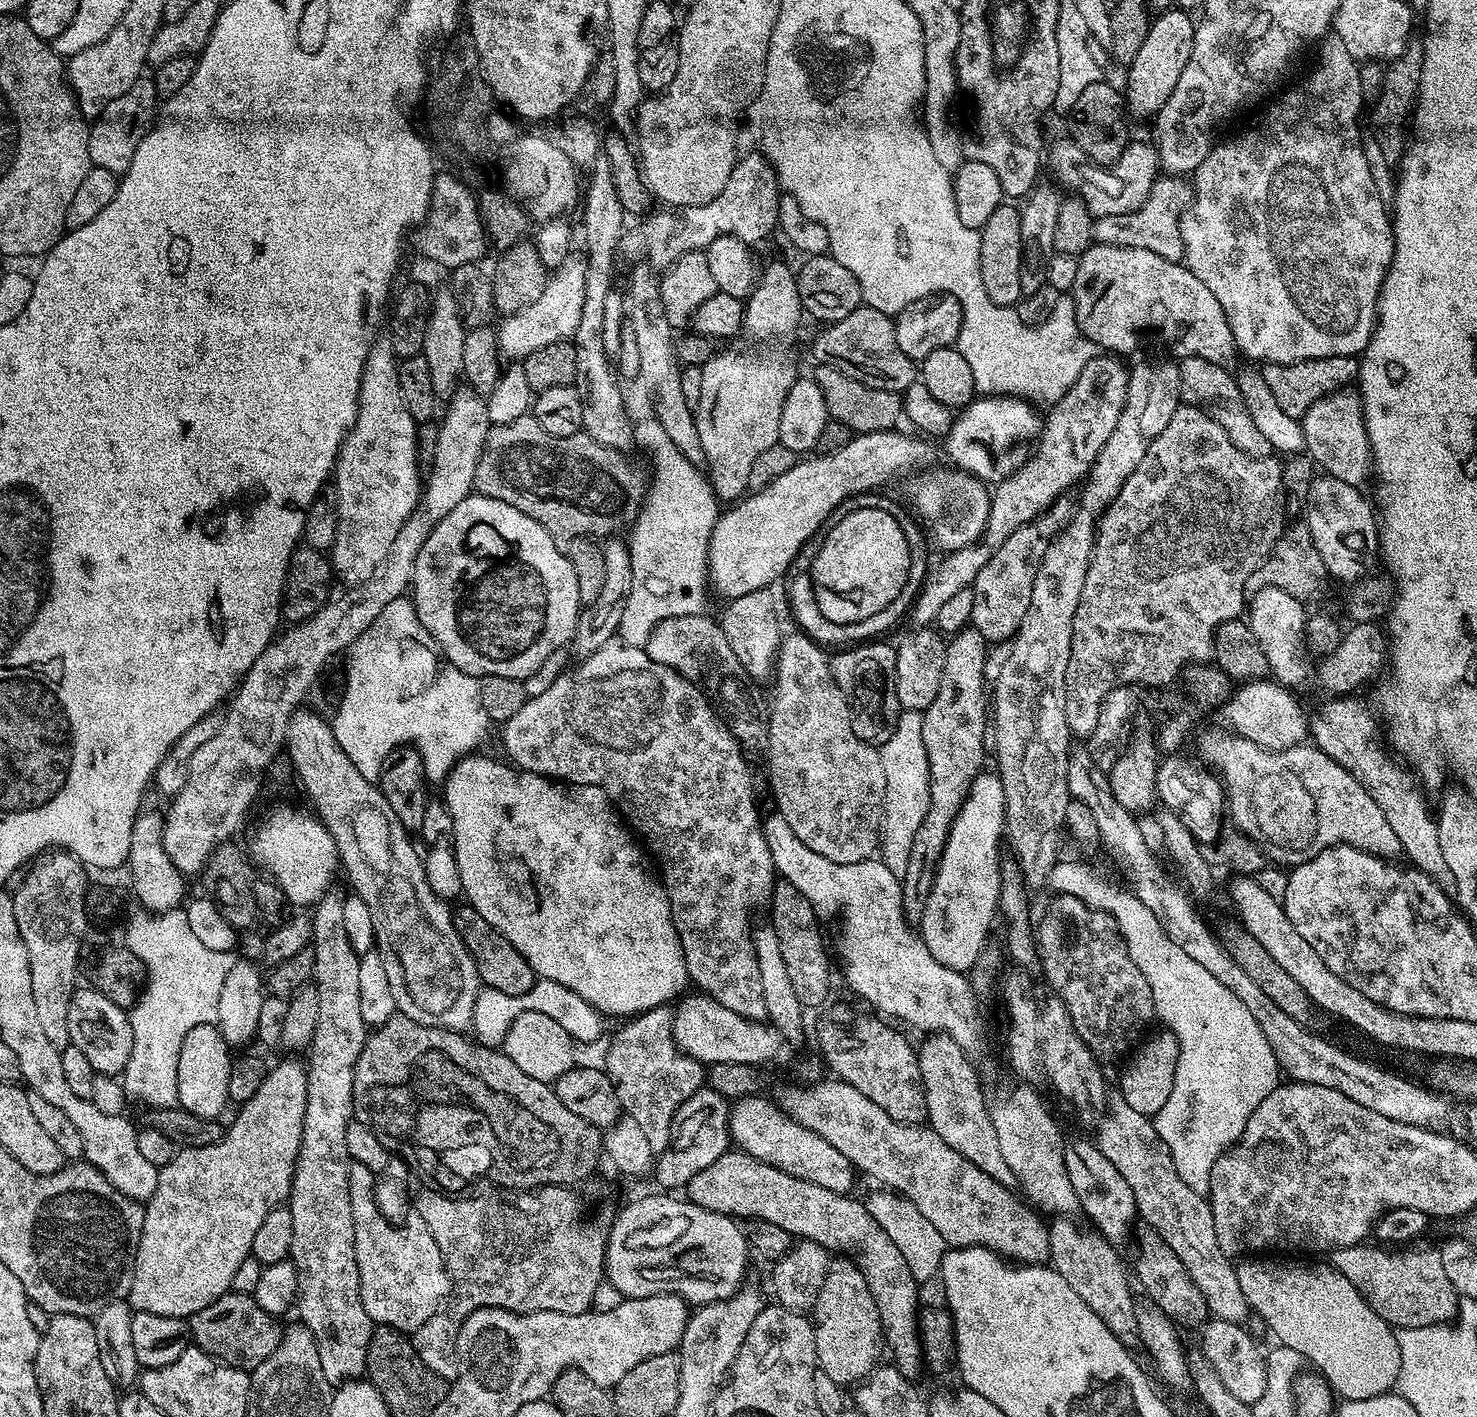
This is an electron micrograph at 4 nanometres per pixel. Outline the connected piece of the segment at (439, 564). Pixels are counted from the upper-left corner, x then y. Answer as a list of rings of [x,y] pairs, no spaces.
[[[479,494],[468,495],[464,501],[454,507],[454,510],[450,510],[441,521],[437,522],[433,532],[426,538],[413,568],[410,599],[416,608],[416,616],[421,626],[432,635],[444,659],[473,678],[505,676],[524,681],[530,674],[534,674],[534,670],[538,670],[538,666],[542,666],[542,662],[549,654],[554,654],[554,650],[565,647],[571,641],[572,631],[576,629],[582,611],[578,598],[578,581],[574,578],[574,566],[570,566],[567,555],[558,547],[556,539],[541,524],[534,522],[534,518],[522,514],[522,510],[514,510],[514,506],[498,498]]]

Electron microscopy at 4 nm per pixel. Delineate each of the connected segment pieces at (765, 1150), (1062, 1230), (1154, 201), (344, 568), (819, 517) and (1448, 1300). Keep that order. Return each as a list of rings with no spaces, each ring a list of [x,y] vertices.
[[[761,1094],[741,1096],[731,1105],[728,1113],[728,1135],[731,1143],[746,1155],[752,1155],[794,1178],[817,1183],[828,1190],[851,1193],[852,1179],[858,1176],[855,1168],[841,1152],[834,1150],[826,1138],[814,1134],[798,1122],[794,1122],[776,1105],[775,1099],[768,1100]]]
[[[1053,1217],[1048,1224],[1048,1262],[1098,1318],[1102,1318],[1119,1340],[1129,1348],[1139,1341],[1137,1305],[1132,1298],[1119,1249],[1095,1229],[1082,1228],[1071,1217]]]
[[[1157,175],[1146,202],[1142,202],[1138,210],[1095,217],[1092,221],[1092,240],[1098,244],[1150,250],[1150,254],[1158,254],[1158,258],[1183,261],[1184,243],[1180,237],[1180,215],[1191,205],[1193,195],[1192,185],[1184,176]]]
[[[387,338],[373,339],[370,350],[366,354],[366,366],[362,370],[362,378],[360,379],[360,393],[358,394],[358,414],[354,426],[348,432],[348,436],[344,440],[344,444],[340,447],[340,453],[336,459],[336,467],[334,469],[334,484],[336,480],[336,537],[332,540],[332,552],[330,551],[330,563],[337,581],[345,580],[345,585],[360,584],[363,580],[370,578],[374,574],[374,570],[378,569],[382,560],[390,550],[390,546],[394,543],[394,538],[398,535],[398,530],[402,529],[403,523],[406,522],[413,511],[420,503],[422,493],[422,469],[420,462],[416,458],[416,430],[417,422],[410,414],[410,410],[406,410],[406,402],[402,398],[402,386],[398,382],[398,370],[400,365],[398,358],[394,354],[394,350],[390,346]]]
[[[900,430],[886,432],[861,432],[833,452],[812,454],[801,459],[793,468],[786,470],[779,478],[774,478],[765,488],[749,491],[743,498],[719,513],[712,531],[712,544],[708,547],[708,583],[711,591],[724,596],[725,601],[742,598],[750,590],[758,590],[775,585],[775,580],[792,564],[792,559],[800,552],[800,547],[825,527],[824,519],[843,502],[847,496],[868,492],[891,482],[895,476],[907,477],[915,470],[925,467],[928,458],[929,441],[924,438],[915,440],[903,436]]]
[[[1361,1242],[1331,1249],[1330,1263],[1393,1329],[1455,1321],[1458,1316],[1458,1295],[1446,1278],[1438,1251],[1427,1252],[1424,1248],[1404,1251],[1408,1250],[1389,1250],[1372,1242]]]

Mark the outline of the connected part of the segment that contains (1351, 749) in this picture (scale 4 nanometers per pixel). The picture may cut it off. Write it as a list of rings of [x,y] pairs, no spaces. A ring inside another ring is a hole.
[[[1344,694],[1328,699],[1323,704],[1318,716],[1309,719],[1309,735],[1313,745],[1323,750],[1328,757],[1351,773],[1353,778],[1359,782],[1367,793],[1378,803],[1386,817],[1386,822],[1393,827],[1394,834],[1398,835],[1401,851],[1408,856],[1408,862],[1420,872],[1427,874],[1441,889],[1447,893],[1455,891],[1454,874],[1443,857],[1442,846],[1439,845],[1437,826],[1432,813],[1430,814],[1423,796],[1416,790],[1411,776],[1390,756],[1391,751],[1383,744],[1382,736],[1378,734],[1380,724],[1375,713],[1360,700],[1358,696]]]

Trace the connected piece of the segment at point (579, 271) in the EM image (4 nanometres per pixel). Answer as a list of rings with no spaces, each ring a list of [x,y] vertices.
[[[569,254],[549,275],[542,295],[522,310],[503,317],[495,329],[496,347],[505,361],[523,361],[534,350],[550,342],[571,341],[576,335],[578,318],[582,316],[582,302],[586,296],[586,266],[583,255]]]

